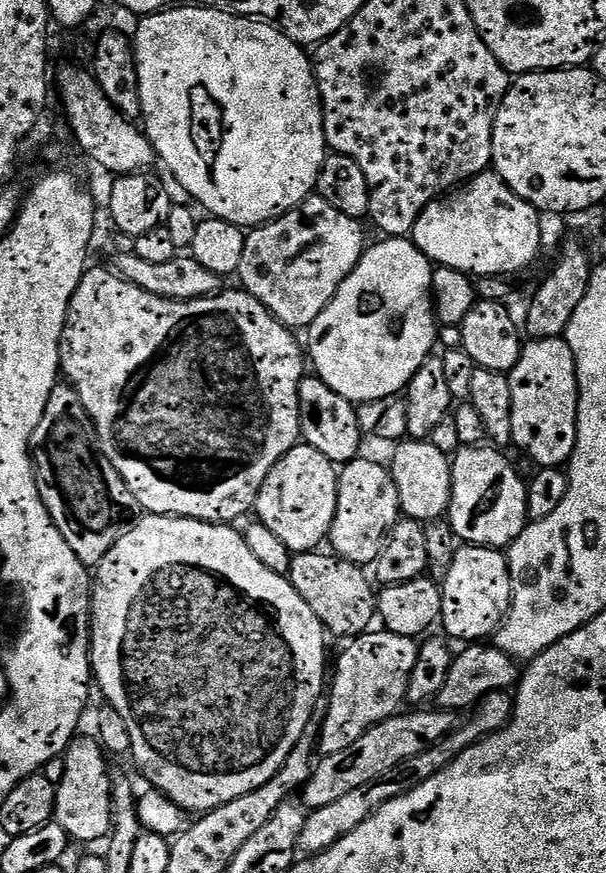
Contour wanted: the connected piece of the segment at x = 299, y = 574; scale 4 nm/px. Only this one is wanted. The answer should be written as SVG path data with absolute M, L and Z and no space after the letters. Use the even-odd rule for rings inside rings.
M313 550L293 555L292 565L287 575L288 580L294 586L294 590L298 590L298 594L302 594L306 606L310 606L310 610L314 610L316 617L321 620L325 629L331 635L333 632L336 636L355 638L369 631L373 627L372 619L374 621L377 619L377 589L374 587L369 573L367 576L364 573L367 571L361 565L352 564L348 560L343 560L340 556L325 552L324 550Z

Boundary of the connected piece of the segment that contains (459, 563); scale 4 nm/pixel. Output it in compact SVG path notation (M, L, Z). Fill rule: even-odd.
M477 544L457 547L450 574L446 574L440 592L439 619L444 624L443 631L453 641L484 642L495 637L512 608L512 575L507 555L499 548L483 548Z

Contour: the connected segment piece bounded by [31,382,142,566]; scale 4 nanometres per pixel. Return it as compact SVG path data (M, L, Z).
M57 382L50 390L42 422L32 435L31 453L36 485L54 526L83 564L99 566L114 542L140 521L142 512L118 470L102 458L94 422L71 384Z

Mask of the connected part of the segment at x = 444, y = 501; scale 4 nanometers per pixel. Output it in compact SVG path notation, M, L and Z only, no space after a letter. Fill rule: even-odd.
M405 439L392 456L390 471L398 490L401 513L409 520L427 522L447 513L452 497L452 461L449 453L438 450L428 440Z

